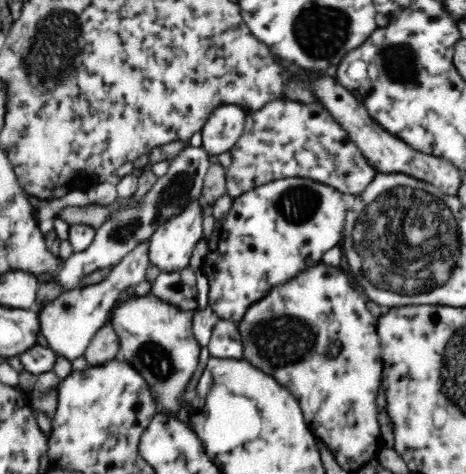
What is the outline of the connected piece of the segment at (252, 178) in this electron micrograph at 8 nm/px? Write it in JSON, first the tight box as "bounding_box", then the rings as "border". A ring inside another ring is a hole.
{"bounding_box":[226,100,377,199],"border":[[[274,100],[258,112],[249,114],[245,119],[244,133],[237,144],[230,150],[232,158],[230,167],[226,169],[226,192],[232,199],[242,192],[252,190],[256,186],[268,184],[270,180],[301,177],[328,184],[340,192],[358,195],[372,179],[377,176],[372,166],[364,159],[362,151],[349,138],[345,129],[334,119],[334,116],[316,104],[303,104],[298,101]]]}

